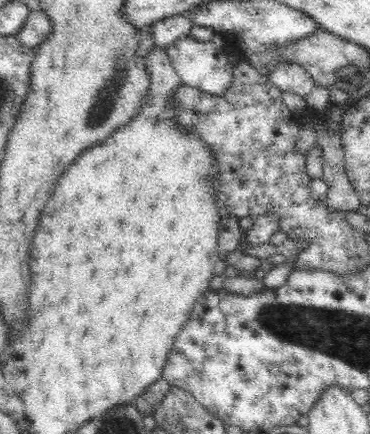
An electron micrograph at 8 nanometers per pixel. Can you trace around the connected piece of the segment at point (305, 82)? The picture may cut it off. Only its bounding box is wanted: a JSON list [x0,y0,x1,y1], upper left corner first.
[268,63,316,98]

